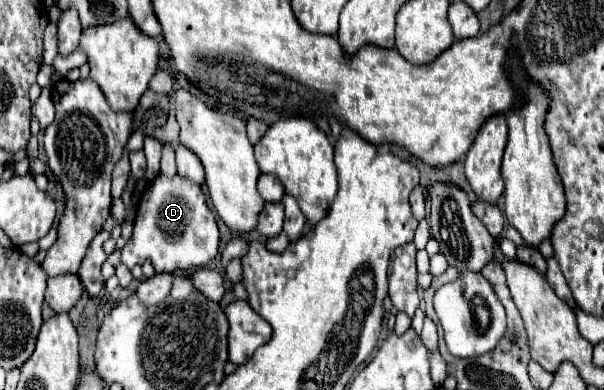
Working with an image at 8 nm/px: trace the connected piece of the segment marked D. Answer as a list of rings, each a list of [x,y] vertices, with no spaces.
[[[159,174],[151,182],[151,190],[147,188],[139,200],[133,240],[121,250],[121,262],[127,268],[133,268],[135,264],[149,260],[155,272],[193,270],[207,266],[217,256],[217,248],[219,228],[215,216],[207,208],[201,186],[191,180],[183,180],[177,174],[173,178]]]

